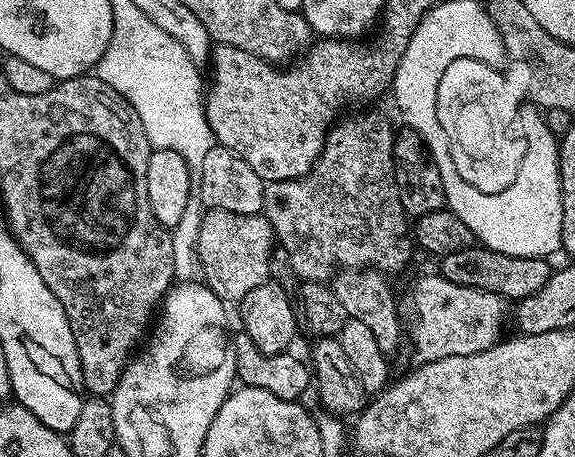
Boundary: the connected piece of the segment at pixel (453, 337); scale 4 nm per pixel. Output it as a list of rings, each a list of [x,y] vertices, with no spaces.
[[[440,273],[422,275],[410,291],[410,311],[414,320],[408,323],[410,343],[419,360],[431,363],[444,357],[460,357],[480,353],[503,338],[502,318],[507,318],[508,303],[496,293],[452,285]]]

